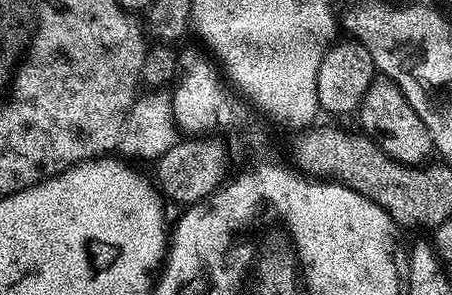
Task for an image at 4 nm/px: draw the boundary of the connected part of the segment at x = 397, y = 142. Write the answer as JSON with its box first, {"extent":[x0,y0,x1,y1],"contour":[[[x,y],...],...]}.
{"extent":[358,78,433,165],"contour":[[[387,78],[377,79],[366,90],[364,101],[358,109],[358,117],[364,124],[368,124],[367,131],[376,141],[383,152],[403,164],[423,165],[433,155],[430,130],[426,130],[426,122],[414,114],[414,106],[406,102],[400,89]]]}

